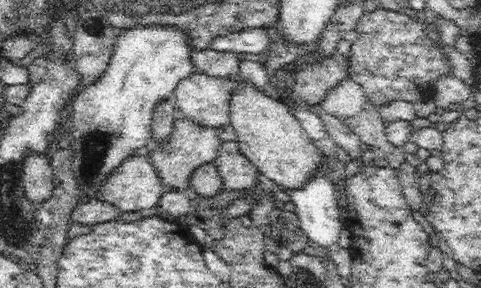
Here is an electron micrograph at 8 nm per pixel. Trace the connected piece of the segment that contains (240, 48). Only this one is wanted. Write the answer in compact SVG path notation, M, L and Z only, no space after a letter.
M252 27L218 36L212 40L210 48L216 51L236 53L266 53L270 43L271 39L265 28Z

